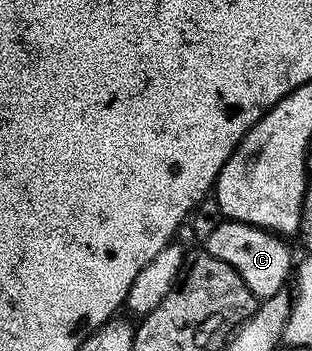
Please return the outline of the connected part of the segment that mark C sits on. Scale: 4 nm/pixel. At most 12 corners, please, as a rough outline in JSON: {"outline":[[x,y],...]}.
{"outline":[[223,219],[205,250],[262,301],[292,278],[286,238]]}

